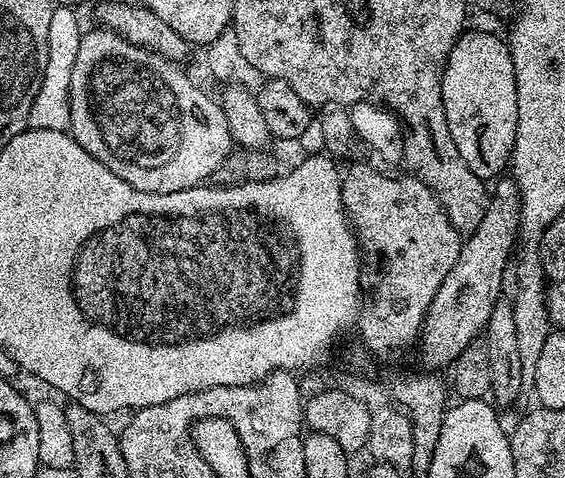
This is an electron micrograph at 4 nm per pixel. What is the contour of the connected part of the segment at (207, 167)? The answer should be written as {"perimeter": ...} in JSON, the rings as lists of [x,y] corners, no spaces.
{"perimeter":[[[98,29],[99,31],[87,31],[83,36],[81,45],[77,49],[77,59],[73,61],[73,73],[71,74],[71,96],[69,97],[69,133],[101,165],[105,165],[121,181],[129,181],[137,190],[145,193],[157,193],[158,195],[168,195],[178,191],[188,191],[191,187],[197,187],[206,184],[214,176],[217,165],[225,161],[225,157],[233,150],[229,125],[225,125],[225,113],[218,105],[214,98],[211,99],[182,71],[178,62],[171,62],[163,59],[157,52],[149,51],[137,44],[131,44],[125,37],[118,35],[117,32]]]}

